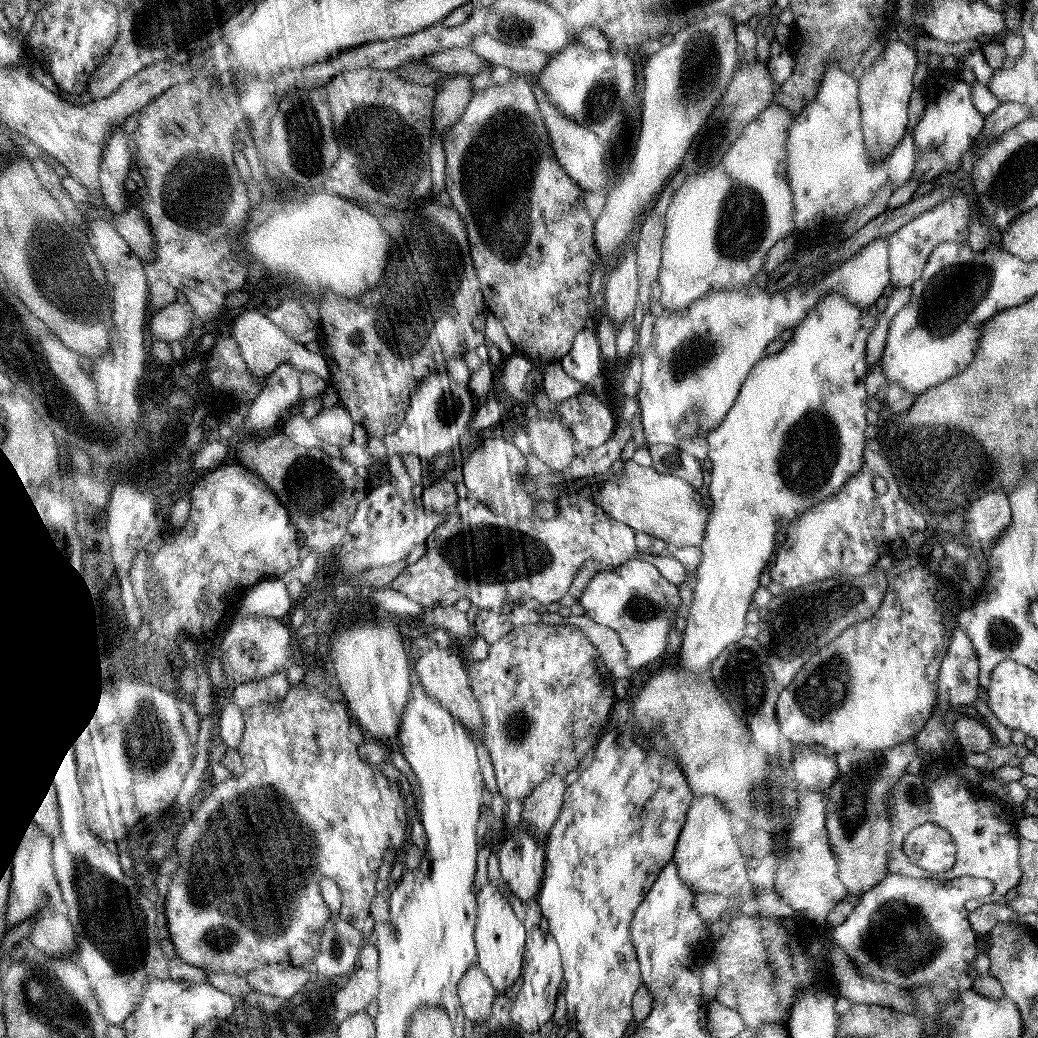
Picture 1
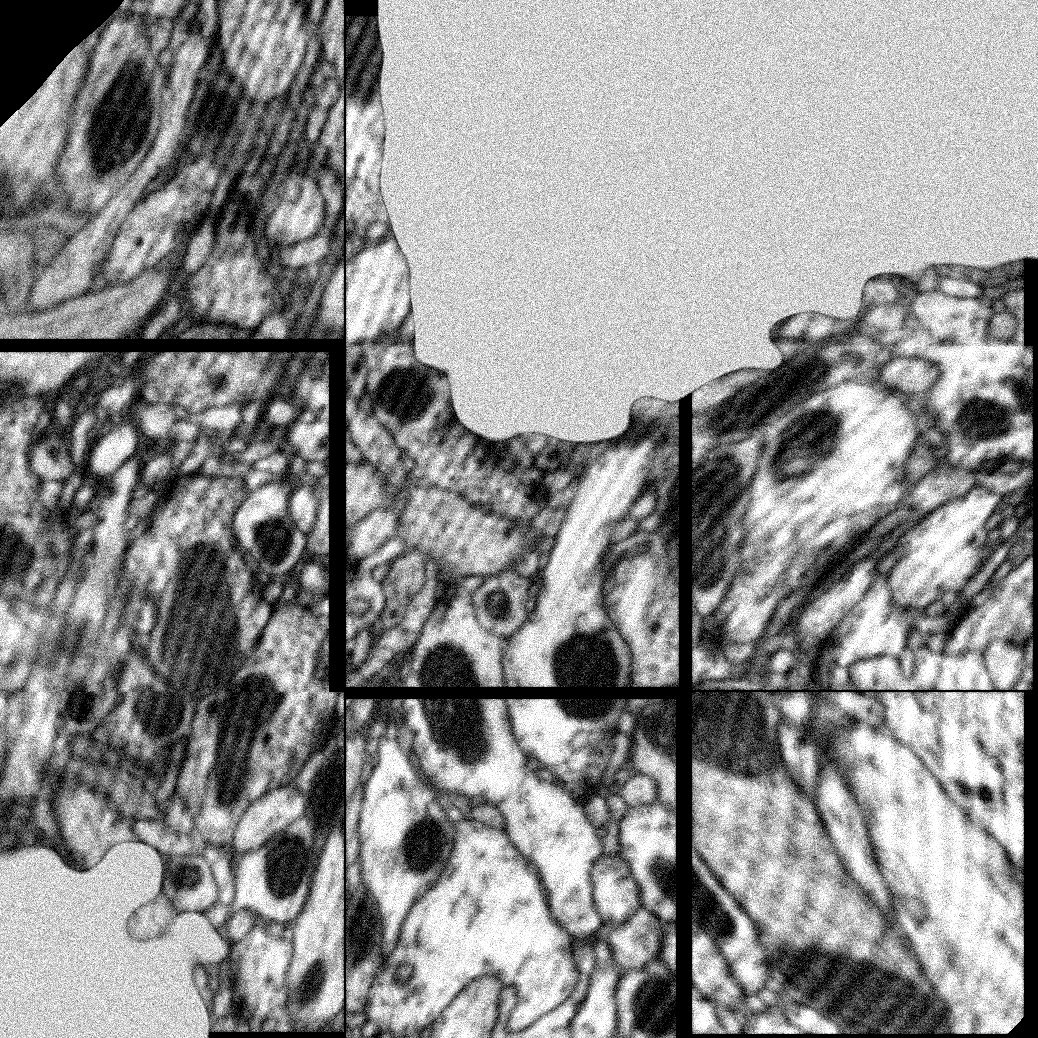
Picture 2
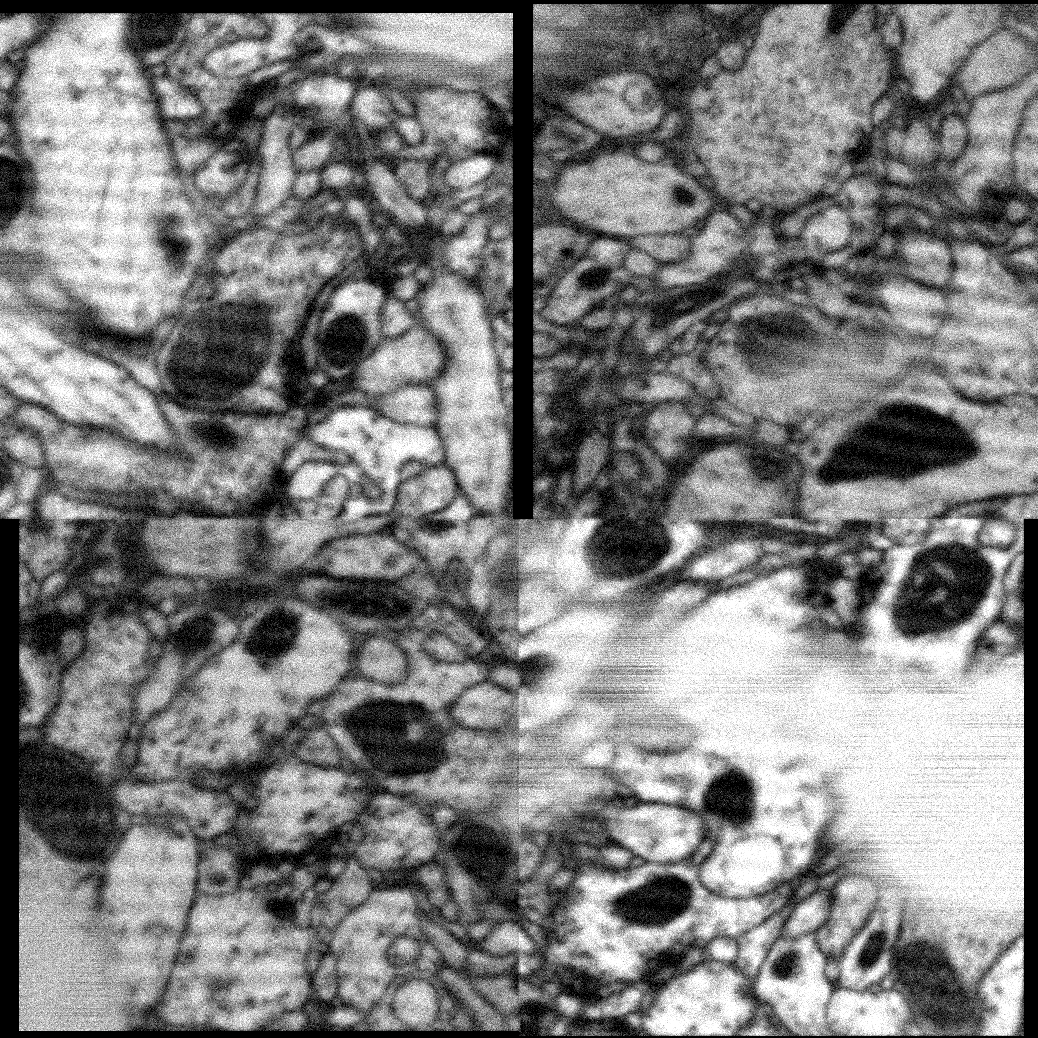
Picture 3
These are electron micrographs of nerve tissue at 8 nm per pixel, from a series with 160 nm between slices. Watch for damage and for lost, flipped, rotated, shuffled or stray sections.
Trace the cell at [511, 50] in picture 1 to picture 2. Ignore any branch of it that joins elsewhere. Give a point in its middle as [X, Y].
[157, 835]

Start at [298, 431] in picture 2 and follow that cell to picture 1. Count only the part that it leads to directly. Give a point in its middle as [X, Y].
[440, 496]

